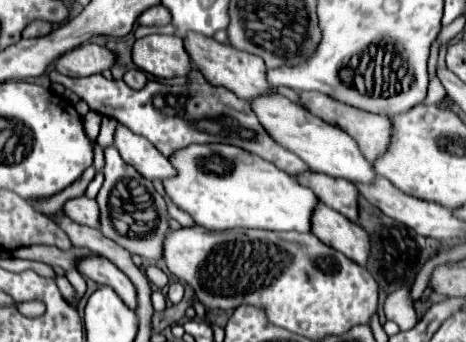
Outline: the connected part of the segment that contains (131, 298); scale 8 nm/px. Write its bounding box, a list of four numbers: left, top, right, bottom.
[78,257,138,311]

